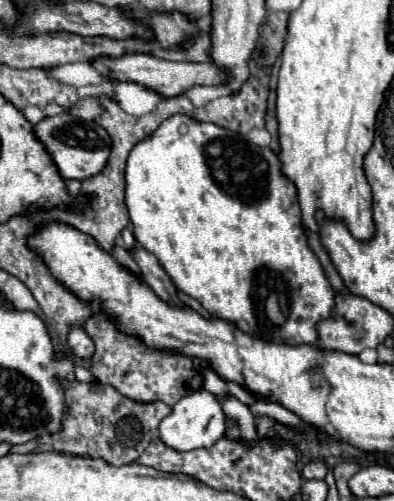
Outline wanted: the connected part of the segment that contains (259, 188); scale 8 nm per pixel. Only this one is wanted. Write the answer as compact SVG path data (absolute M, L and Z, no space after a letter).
M183 114L171 116L153 134L149 134L145 140L137 142L133 146L133 150L129 152L127 166L125 166L125 206L129 210L129 220L133 224L135 240L145 250L155 254L161 268L167 272L167 276L173 280L173 284L179 290L183 290L185 294L189 294L191 298L199 300L205 310L209 310L211 314L215 314L223 320L237 324L237 328L241 328L243 332L263 338L263 340L291 344L291 346L315 344L319 340L315 326L321 320L331 318L333 308L335 308L335 290L331 288L319 258L307 244L307 238L305 238L305 232L301 226L301 208L297 202L297 188L281 172L281 162L269 148L261 148L261 146L249 142L247 138L243 138L241 134L231 132L221 126L215 126L215 124L203 124L203 122L199 124L199 120L183 116Z

